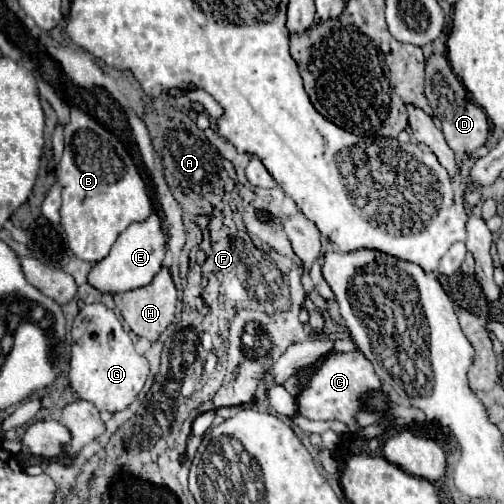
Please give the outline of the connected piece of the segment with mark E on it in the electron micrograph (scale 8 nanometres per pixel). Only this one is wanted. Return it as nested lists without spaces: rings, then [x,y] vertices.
[[[152,214],[144,222],[130,224],[114,242],[110,254],[96,262],[88,274],[88,284],[94,286],[102,294],[122,294],[134,288],[142,288],[152,282],[152,278],[162,268],[162,260],[166,254],[168,236],[162,230],[162,220],[158,214]]]

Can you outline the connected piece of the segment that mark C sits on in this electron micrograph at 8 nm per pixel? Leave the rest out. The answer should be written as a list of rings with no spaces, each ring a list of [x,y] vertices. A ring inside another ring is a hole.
[[[360,352],[330,354],[298,394],[298,412],[310,420],[340,420],[350,430],[358,430],[354,416],[364,408],[364,398],[374,390],[380,390],[380,380]]]

